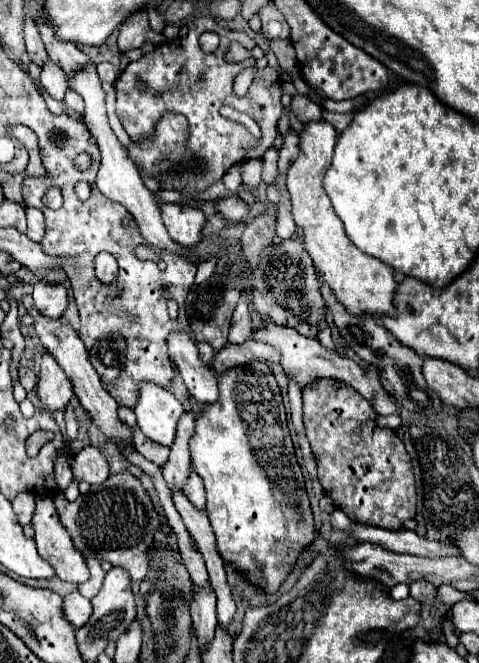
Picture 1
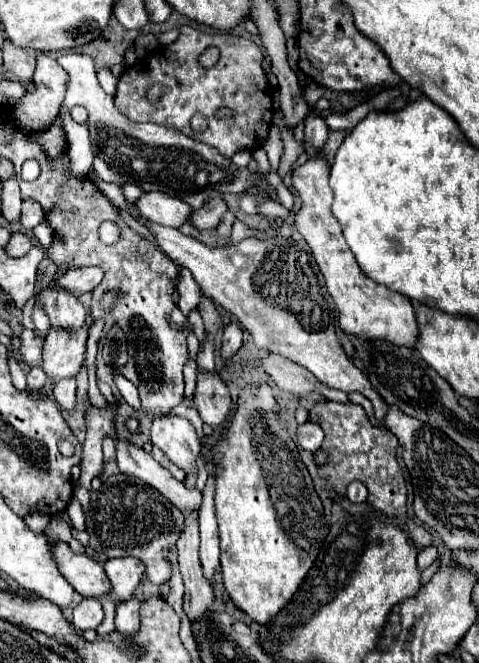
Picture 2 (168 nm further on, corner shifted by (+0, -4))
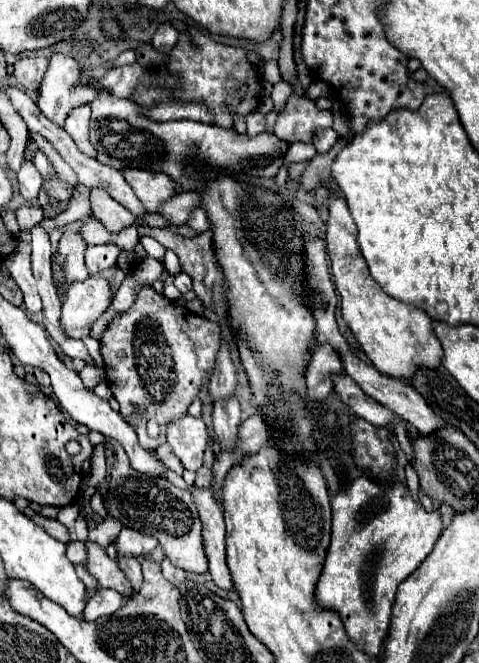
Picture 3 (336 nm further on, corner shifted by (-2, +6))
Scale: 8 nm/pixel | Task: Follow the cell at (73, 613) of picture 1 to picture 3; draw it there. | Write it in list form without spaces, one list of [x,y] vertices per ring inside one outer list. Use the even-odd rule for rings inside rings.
[[[102,588],[98,590],[86,604],[84,610],[84,618],[86,620],[96,620],[100,616],[110,616],[114,614],[120,606],[124,604],[124,596],[120,596],[116,590],[110,588]]]

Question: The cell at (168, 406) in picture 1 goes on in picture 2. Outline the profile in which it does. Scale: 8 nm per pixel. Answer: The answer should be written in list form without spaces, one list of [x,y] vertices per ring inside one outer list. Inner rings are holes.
[[[162,416],[152,420],[150,442],[158,446],[184,472],[198,470],[196,458],[200,452],[200,438],[194,426],[182,416]]]

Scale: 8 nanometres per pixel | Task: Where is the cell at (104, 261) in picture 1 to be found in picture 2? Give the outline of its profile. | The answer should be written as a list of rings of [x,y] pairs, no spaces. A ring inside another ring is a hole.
[[[88,266],[88,268],[78,268],[78,270],[68,270],[62,274],[56,282],[56,290],[64,290],[76,298],[80,298],[86,292],[92,292],[100,282],[102,282],[102,268]]]

